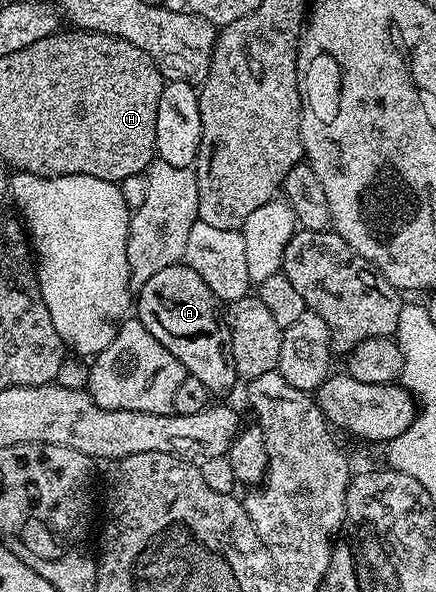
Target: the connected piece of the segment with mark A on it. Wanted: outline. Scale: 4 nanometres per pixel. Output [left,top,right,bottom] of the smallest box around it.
[135,262,238,396]

